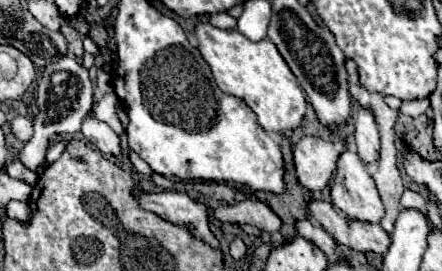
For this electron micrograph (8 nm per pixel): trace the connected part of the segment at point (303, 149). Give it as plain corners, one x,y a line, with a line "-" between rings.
319,136
301,138
299,144
293,146
299,182
311,192
325,190
333,178
343,148
341,140
323,140

